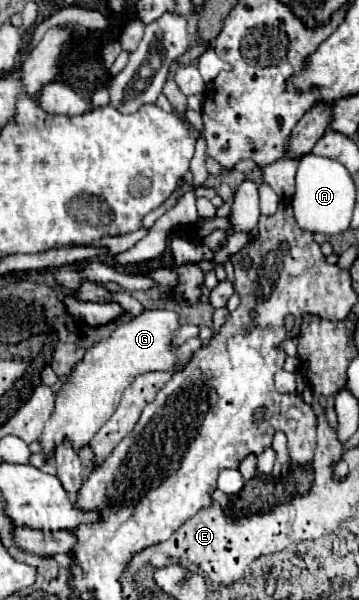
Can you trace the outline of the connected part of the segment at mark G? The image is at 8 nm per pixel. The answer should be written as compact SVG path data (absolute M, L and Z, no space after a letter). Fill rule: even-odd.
M145 310L141 316L135 316L131 322L119 324L109 338L93 344L85 352L83 360L79 360L71 368L71 372L61 378L61 388L55 392L55 410L53 410L51 418L45 422L45 428L39 436L41 454L47 460L51 460L55 448L63 440L69 440L73 450L79 450L83 444L89 444L93 440L95 432L113 416L113 412L119 406L119 400L121 400L125 386L129 386L135 380L135 376L151 372L151 370L171 370L175 364L175 352L171 346L171 338L177 330L179 330L179 318L175 312L171 312L171 310Z

